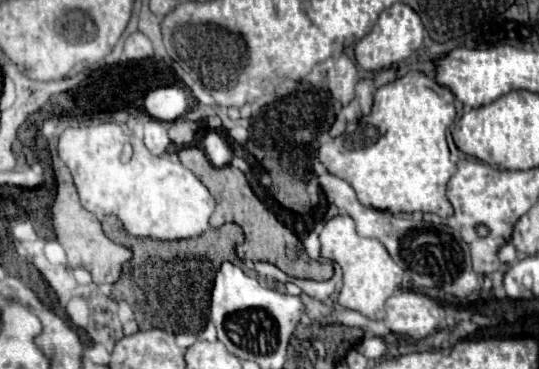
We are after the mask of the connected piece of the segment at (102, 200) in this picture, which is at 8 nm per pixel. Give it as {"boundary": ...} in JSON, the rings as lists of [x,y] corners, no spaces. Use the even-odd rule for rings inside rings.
{"boundary":[[[115,122],[67,128],[59,136],[59,158],[73,174],[83,208],[97,216],[119,216],[125,230],[133,236],[185,240],[209,230],[215,198],[201,180],[181,162],[173,162],[167,156],[153,156],[141,142],[137,142],[137,150],[133,146],[131,158],[125,158],[127,144],[129,134]]]}

